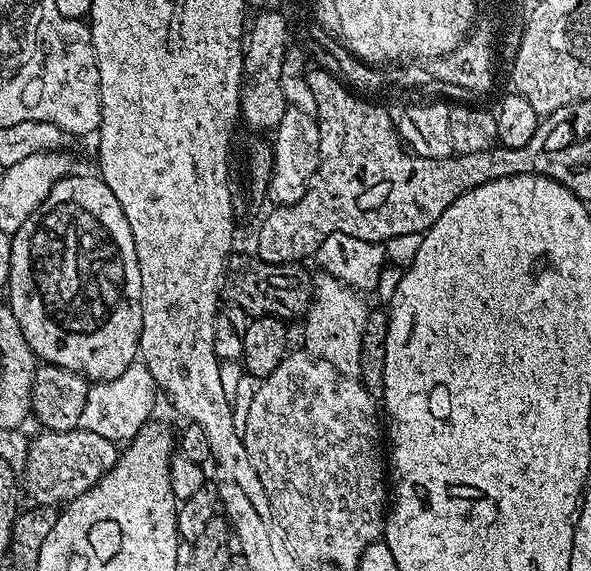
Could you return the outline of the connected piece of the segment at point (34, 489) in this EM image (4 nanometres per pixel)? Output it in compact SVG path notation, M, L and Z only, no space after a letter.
M79 428L66 432L40 432L29 444L29 454L22 471L22 486L23 489L24 486L28 489L28 494L36 506L56 508L71 502L73 498L96 485L103 474L110 472L117 457L117 443L98 436L97 433Z

